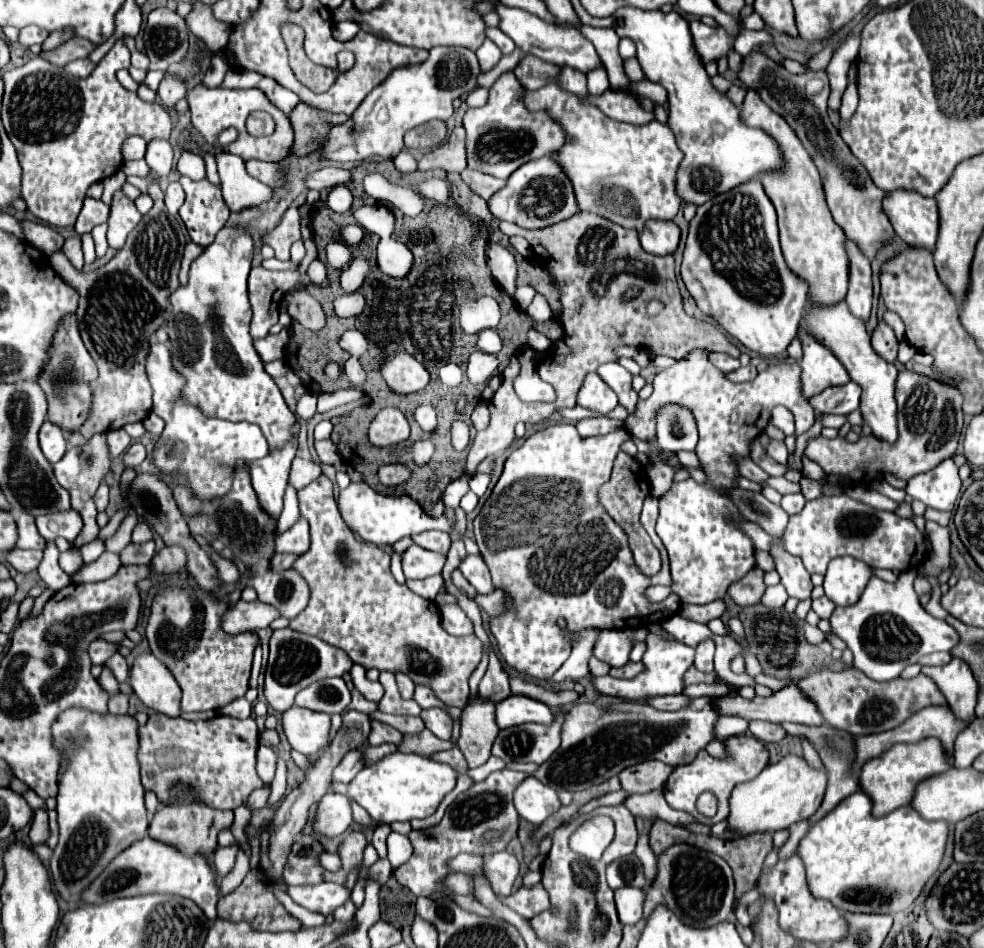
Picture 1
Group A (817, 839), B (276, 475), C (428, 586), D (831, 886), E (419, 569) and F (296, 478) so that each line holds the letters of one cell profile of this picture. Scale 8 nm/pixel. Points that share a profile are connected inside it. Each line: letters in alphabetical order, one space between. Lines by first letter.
A D
B
C
E
F

